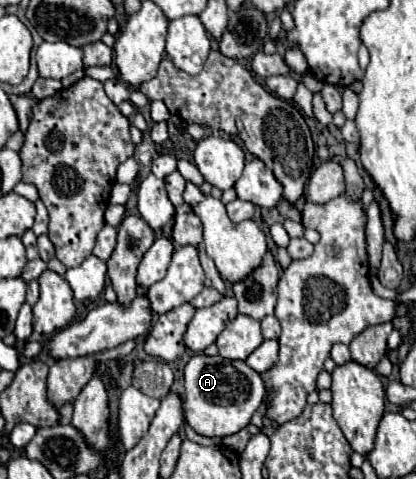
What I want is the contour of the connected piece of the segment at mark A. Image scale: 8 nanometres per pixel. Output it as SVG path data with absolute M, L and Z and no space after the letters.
M195 355L185 365L185 419L205 437L227 437L251 423L265 395L265 383L245 361L229 361L207 355Z

